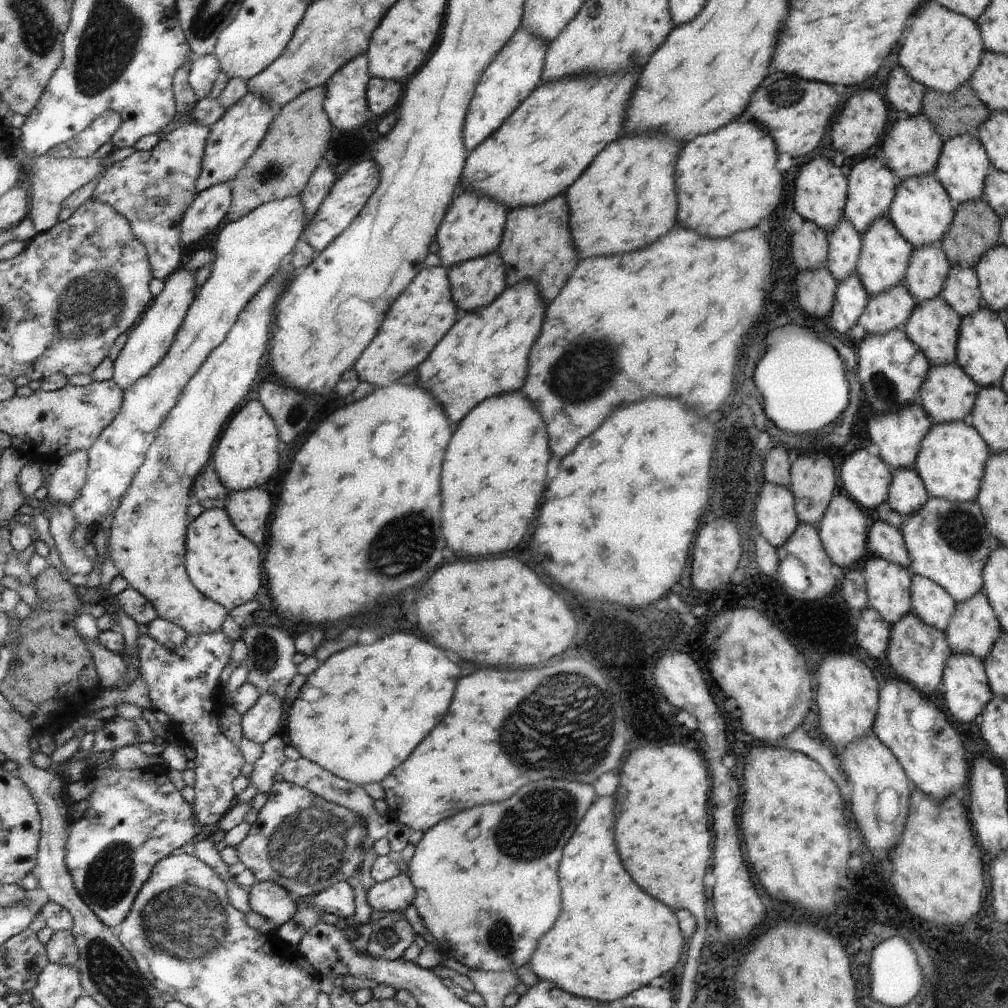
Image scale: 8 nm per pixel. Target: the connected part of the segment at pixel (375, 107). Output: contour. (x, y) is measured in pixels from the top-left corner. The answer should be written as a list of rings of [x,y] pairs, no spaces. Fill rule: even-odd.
[[[371,77],[367,88],[367,104],[376,116],[385,116],[401,100],[403,86],[393,80]]]

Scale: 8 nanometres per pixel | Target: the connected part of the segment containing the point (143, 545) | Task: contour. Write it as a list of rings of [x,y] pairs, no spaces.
[[[286,263],[280,274],[251,300],[227,340],[187,384],[179,404],[159,428],[145,463],[122,498],[110,527],[107,555],[113,558],[121,577],[149,599],[162,619],[183,627],[193,636],[221,631],[229,616],[227,608],[195,588],[187,572],[187,532],[191,521],[188,509],[194,501],[195,479],[209,464],[221,430],[255,389],[253,384],[259,376],[261,360],[273,338],[275,304],[289,278],[286,272],[290,267]]]

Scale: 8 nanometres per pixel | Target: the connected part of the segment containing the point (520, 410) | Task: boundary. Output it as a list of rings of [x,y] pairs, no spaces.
[[[509,392],[479,404],[456,428],[443,466],[447,544],[461,556],[509,552],[525,538],[541,506],[551,460],[547,424],[523,392]]]

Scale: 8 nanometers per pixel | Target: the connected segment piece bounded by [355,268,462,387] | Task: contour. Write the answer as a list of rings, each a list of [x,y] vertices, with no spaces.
[[[425,268],[407,292],[399,296],[391,316],[383,324],[383,332],[375,336],[371,348],[355,364],[359,376],[365,382],[377,387],[393,385],[412,370],[417,370],[429,355],[438,347],[447,333],[458,323],[461,311],[457,308],[451,292],[450,277],[445,268]]]

